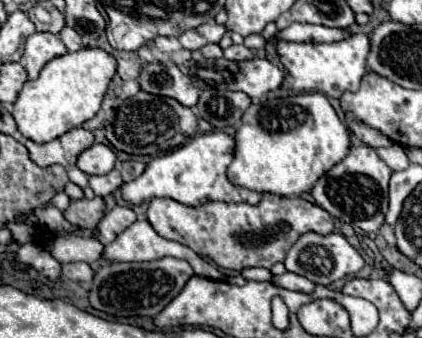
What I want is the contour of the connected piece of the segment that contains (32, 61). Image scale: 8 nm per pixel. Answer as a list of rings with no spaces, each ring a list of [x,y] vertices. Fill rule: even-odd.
[[[32,33],[26,39],[26,49],[20,59],[20,65],[26,69],[28,79],[36,79],[40,75],[40,69],[54,57],[60,57],[66,53],[64,43],[58,35],[52,33]]]

